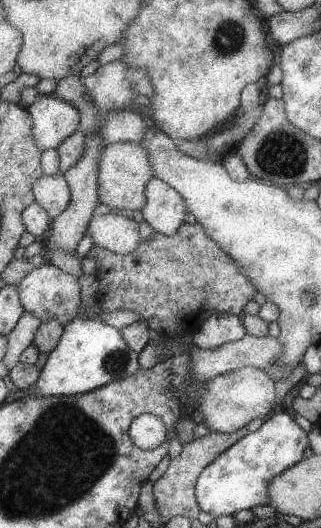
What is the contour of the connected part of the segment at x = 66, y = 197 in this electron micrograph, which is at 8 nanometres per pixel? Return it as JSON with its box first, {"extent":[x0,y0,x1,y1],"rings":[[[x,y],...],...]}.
{"extent":[35,172,71,220],"rings":[[[62,172],[44,175],[36,182],[35,201],[48,212],[52,220],[68,209],[71,191]]]}

